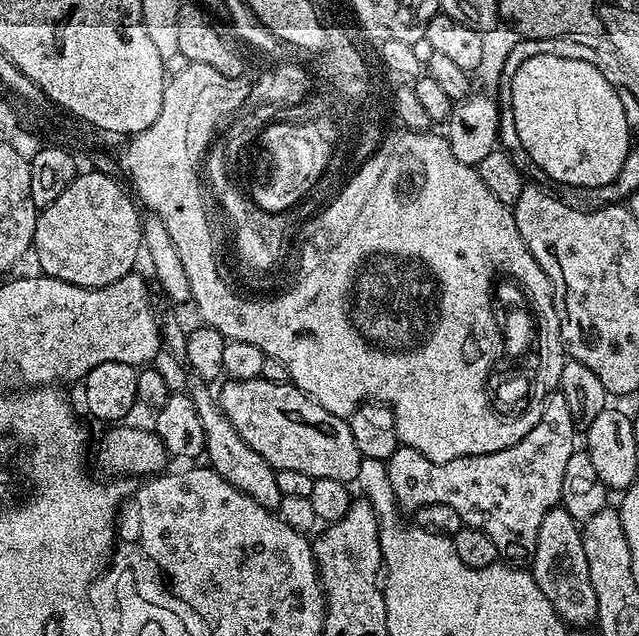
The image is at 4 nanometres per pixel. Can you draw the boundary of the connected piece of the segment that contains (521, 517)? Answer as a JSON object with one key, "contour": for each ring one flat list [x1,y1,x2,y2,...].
{"contour":[[553,392,546,400,544,411,538,420,538,424,534,424,534,428,530,428,530,432,526,432,526,436,522,436,522,440,518,440,518,444,514,444,510,448,502,448,502,452,483,454,482,456,466,456,465,458,450,460,449,462,431,462,426,460,426,456,422,456,422,452,418,452,414,448,402,445,397,446,396,451,386,460,388,463,390,488,394,488,396,504,401,511,407,512,408,510,408,512,414,512,426,504,450,504,450,508,454,508,454,512,458,512,458,516,462,516,465,526,478,528,482,532,486,532,486,536,490,536,490,540,494,540,494,548,498,548,501,559,520,560,516,558,524,558,524,560,528,560,531,559,532,553,536,551,538,528,542,524,542,516,546,516,546,512,553,510,561,501,560,493,562,492,563,476,566,474,566,464,569,463,571,454,578,450,576,434,578,434,578,427,574,424,574,420,570,420,570,407,566,404,566,396,562,396,559,392]]}

